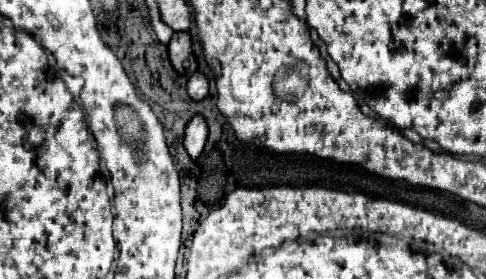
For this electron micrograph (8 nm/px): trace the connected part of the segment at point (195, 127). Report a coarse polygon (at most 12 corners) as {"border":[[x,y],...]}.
{"border":[[195,115],[183,137],[187,155],[195,161],[207,141],[207,125]]}

